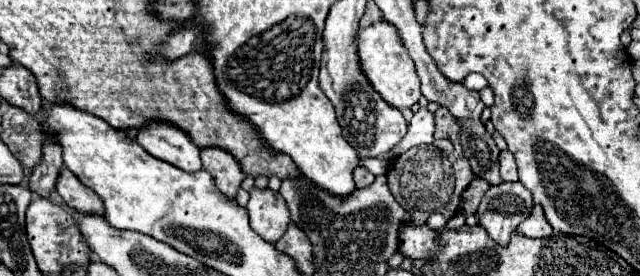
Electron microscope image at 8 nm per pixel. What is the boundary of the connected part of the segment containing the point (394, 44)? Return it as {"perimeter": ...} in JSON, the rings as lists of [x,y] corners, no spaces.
{"perimeter":[[[380,20],[360,30],[358,52],[360,52],[360,64],[364,74],[390,106],[402,110],[418,102],[418,98],[422,96],[420,78],[416,76],[416,66],[412,64],[408,50],[404,50],[404,44],[400,44],[400,34],[396,34],[396,28],[392,28],[392,24],[388,24],[386,20]]]}

